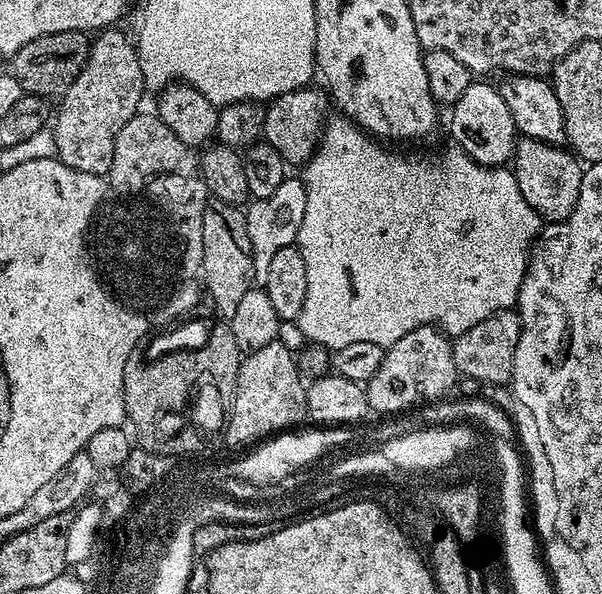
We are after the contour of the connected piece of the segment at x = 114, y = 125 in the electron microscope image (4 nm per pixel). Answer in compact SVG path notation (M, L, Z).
M120 30L101 31L100 40L91 41L89 56L86 58L85 65L82 66L81 73L63 93L62 99L59 101L60 109L57 112L55 109L54 122L56 118L56 125L51 129L56 139L56 156L63 164L74 170L82 170L86 174L103 177L107 176L111 170L116 136L122 130L122 126L126 126L126 122L130 122L130 118L137 115L136 103L146 96L144 75L135 43L131 39L124 40L123 34L116 31Z

